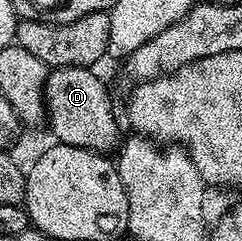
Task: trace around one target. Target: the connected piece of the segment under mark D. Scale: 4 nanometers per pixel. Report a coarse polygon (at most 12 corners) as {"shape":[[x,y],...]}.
{"shape":[[50,69],[45,120],[58,143],[111,154],[121,135],[97,73]]}

